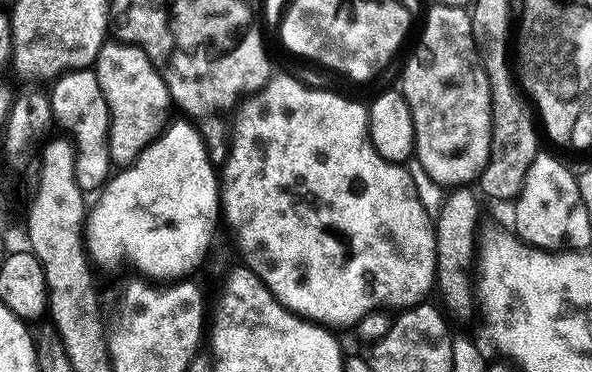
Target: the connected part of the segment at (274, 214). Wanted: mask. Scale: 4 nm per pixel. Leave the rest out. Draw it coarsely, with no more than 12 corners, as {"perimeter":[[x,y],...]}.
{"perimeter":[[274,73],[221,214],[294,314],[434,289],[437,231],[366,103]]}

